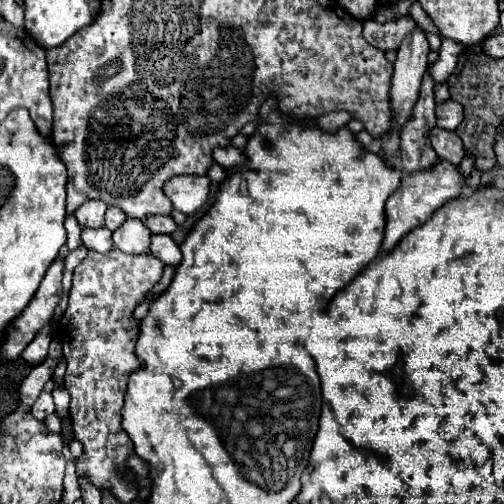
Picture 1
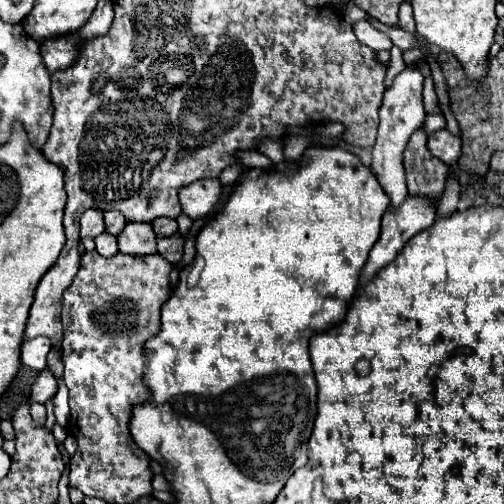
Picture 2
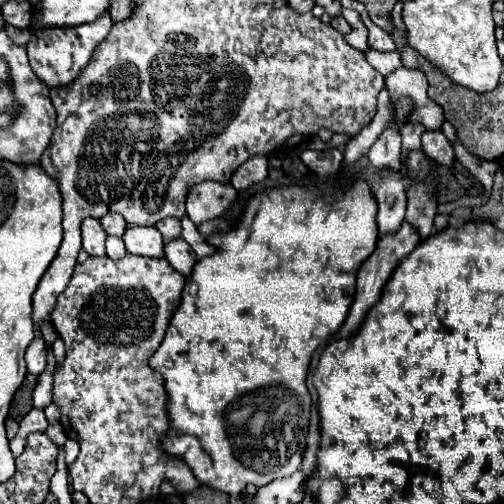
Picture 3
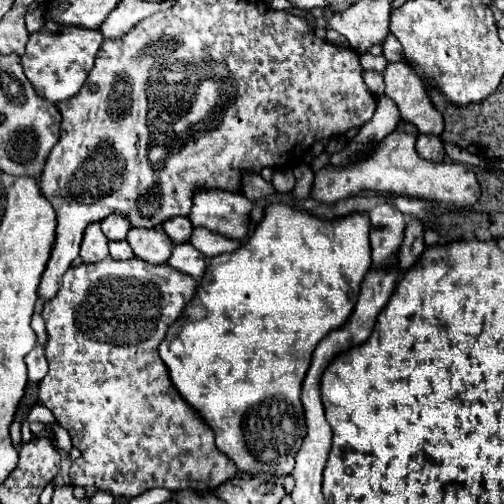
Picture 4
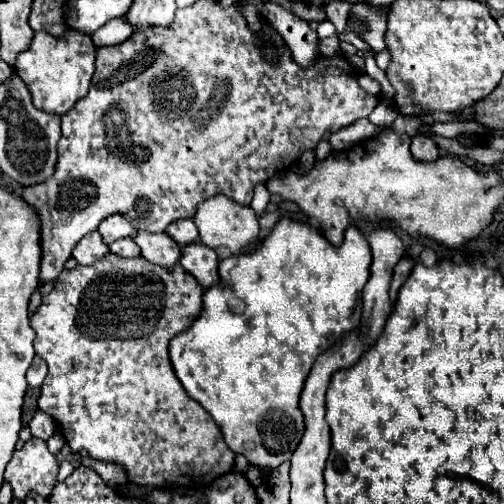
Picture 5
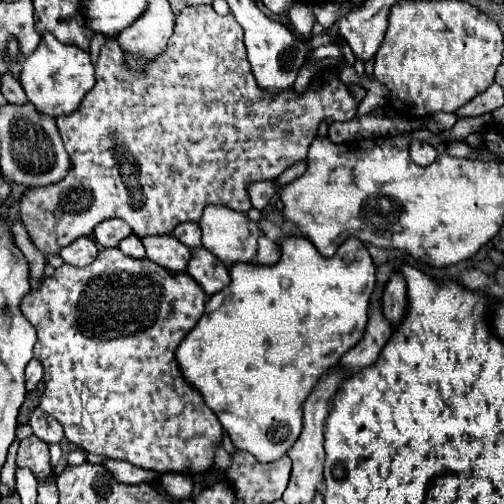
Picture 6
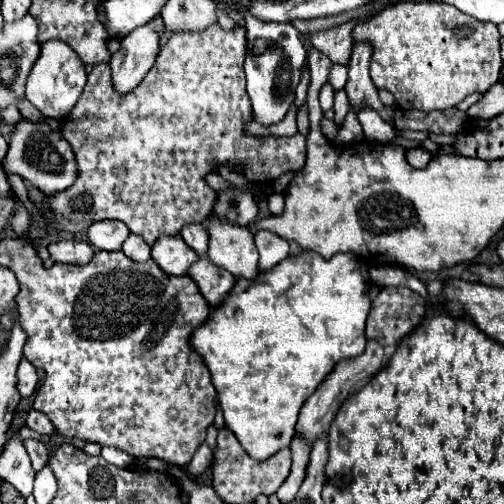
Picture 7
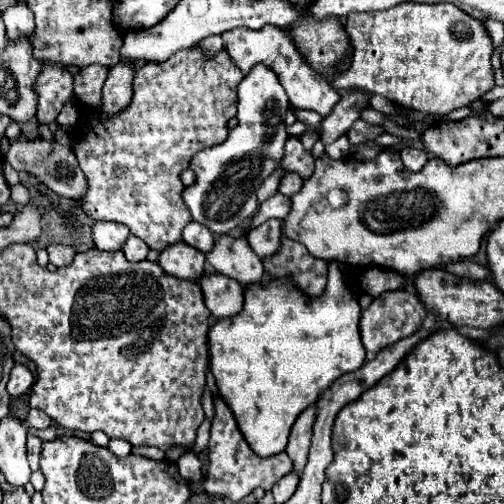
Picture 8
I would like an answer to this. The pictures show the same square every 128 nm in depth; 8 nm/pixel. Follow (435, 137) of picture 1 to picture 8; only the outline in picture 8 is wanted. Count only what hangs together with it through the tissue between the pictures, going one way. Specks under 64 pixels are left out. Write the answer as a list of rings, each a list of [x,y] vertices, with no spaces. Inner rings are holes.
[[[404,148],[402,152],[400,152],[400,156],[402,156],[402,162],[404,162],[404,166],[408,168],[408,170],[412,170],[412,172],[416,172],[416,170],[420,170],[420,168],[424,168],[424,164],[426,164],[426,160],[428,160],[428,154],[424,152],[424,150],[418,150],[418,148]]]

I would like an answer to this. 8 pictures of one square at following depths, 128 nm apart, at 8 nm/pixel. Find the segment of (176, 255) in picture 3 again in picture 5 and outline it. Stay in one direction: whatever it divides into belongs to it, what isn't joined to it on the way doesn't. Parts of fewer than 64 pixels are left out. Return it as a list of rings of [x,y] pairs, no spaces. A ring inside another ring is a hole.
[[[200,242],[182,248],[180,266],[184,266],[184,270],[190,272],[202,284],[202,288],[212,288],[220,282],[218,264],[220,258],[216,256],[216,252],[212,252],[212,248],[204,248],[204,244]]]

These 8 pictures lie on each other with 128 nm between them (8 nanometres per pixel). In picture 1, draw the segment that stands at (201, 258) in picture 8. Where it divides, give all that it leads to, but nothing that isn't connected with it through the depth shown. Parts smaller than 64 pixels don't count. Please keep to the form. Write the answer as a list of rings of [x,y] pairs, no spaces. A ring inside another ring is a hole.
[[[128,218],[112,236],[114,246],[126,254],[146,254],[150,252],[152,232],[144,226],[142,220]]]

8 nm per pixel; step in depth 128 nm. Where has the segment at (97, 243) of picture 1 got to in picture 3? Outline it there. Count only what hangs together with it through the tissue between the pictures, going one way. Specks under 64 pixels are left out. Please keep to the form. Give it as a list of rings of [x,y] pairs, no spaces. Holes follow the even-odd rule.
[[[108,238],[106,240],[106,256],[112,258],[112,260],[120,260],[128,254],[122,238]]]

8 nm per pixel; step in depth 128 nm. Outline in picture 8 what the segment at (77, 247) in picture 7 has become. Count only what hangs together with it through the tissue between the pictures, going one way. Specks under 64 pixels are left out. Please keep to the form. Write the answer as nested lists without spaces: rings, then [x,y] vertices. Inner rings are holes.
[[[52,244],[48,246],[48,256],[50,256],[50,262],[60,268],[60,266],[68,266],[68,262],[72,262],[72,256],[74,256],[74,248],[72,246],[64,246],[64,244]]]

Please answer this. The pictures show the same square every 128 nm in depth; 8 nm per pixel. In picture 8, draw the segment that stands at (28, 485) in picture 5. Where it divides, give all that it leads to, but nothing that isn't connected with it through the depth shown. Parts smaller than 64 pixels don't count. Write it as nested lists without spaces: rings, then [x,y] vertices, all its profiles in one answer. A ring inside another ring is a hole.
[[[28,436],[28,462],[32,470],[38,470],[38,460],[40,460],[40,452],[42,452],[42,442],[36,436]]]

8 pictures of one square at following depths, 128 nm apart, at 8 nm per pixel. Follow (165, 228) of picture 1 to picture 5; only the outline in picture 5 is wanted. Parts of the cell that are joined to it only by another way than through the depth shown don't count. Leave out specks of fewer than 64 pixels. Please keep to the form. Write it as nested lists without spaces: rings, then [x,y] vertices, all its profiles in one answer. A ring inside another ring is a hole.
[[[176,220],[172,222],[166,232],[180,244],[180,246],[188,246],[192,242],[198,240],[198,228],[192,220]]]

